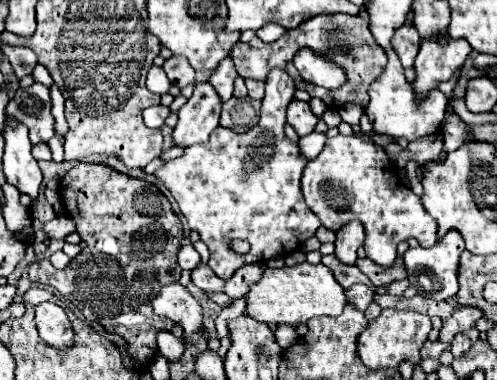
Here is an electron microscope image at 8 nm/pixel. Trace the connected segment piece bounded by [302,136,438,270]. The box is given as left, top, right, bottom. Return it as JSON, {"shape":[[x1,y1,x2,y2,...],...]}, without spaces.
{"shape":[[328,138,324,150,304,168,302,194,308,208,312,208,312,212,320,216,320,222,334,232,350,220,360,220,366,228,366,256,384,270,394,266,398,242,418,238,420,246,430,248,438,240,436,220,426,212,420,198,408,186,400,186,384,148,370,138]]}

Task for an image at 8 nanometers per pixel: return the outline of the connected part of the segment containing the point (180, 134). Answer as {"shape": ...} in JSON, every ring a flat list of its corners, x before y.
{"shape":[[198,82,192,98,180,108,178,124,174,128,174,144,192,146,206,142,220,126,222,100,210,82]]}

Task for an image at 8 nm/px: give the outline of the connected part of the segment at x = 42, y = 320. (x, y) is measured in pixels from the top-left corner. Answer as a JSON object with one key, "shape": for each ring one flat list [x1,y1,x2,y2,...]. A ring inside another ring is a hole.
{"shape":[[42,302,36,306,34,312,36,312,34,322,38,334,48,346,60,352,66,352,68,348,74,346,74,330,64,308,60,308,54,302]]}

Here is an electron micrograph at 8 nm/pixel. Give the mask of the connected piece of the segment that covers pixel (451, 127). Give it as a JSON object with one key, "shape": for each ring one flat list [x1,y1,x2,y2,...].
{"shape":[[448,114,448,116,446,116,444,124,440,126,440,132,444,134,444,152,442,152,440,160,444,158,446,152,456,150,456,148,460,148,462,144,468,142,468,138,466,138,466,132,468,132,468,130,466,130,464,122,462,122,456,114]]}

